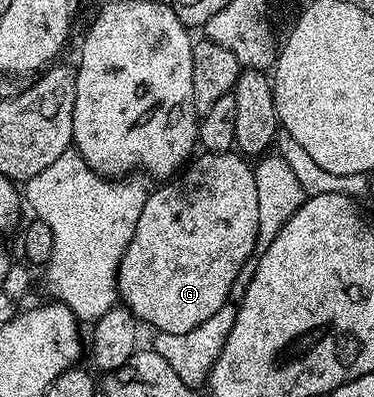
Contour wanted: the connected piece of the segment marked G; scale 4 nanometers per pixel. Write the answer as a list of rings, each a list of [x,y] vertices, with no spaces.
[[[232,151],[204,153],[201,156],[201,159],[193,158],[179,174],[161,182],[164,184],[157,191],[155,188],[149,194],[146,205],[142,205],[142,217],[138,217],[134,237],[120,262],[120,271],[116,274],[116,290],[123,306],[129,309],[141,324],[149,323],[150,326],[156,327],[157,332],[190,333],[190,329],[198,329],[198,325],[202,325],[202,321],[214,317],[214,313],[218,313],[218,309],[222,309],[222,305],[229,302],[232,286],[241,278],[240,270],[243,269],[244,262],[248,258],[250,258],[249,260],[253,258],[256,248],[256,238],[258,237],[258,185],[254,185],[253,166],[245,159],[245,156]]]

